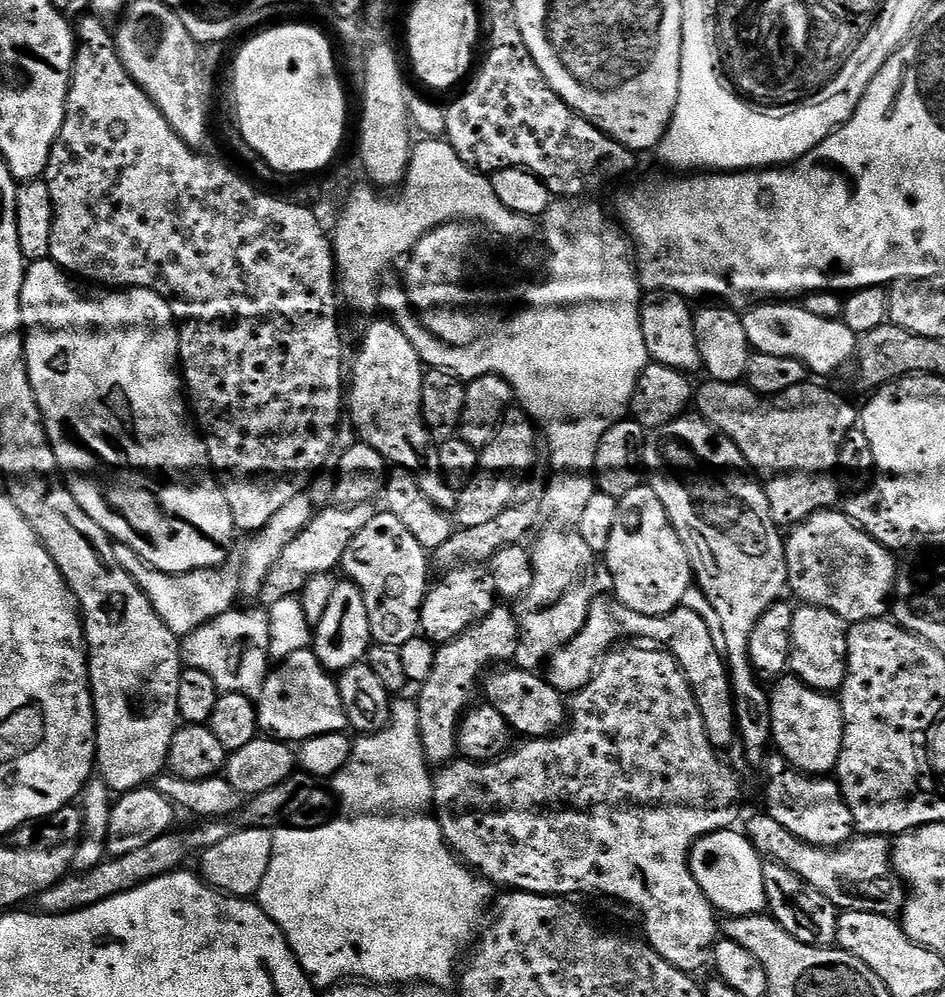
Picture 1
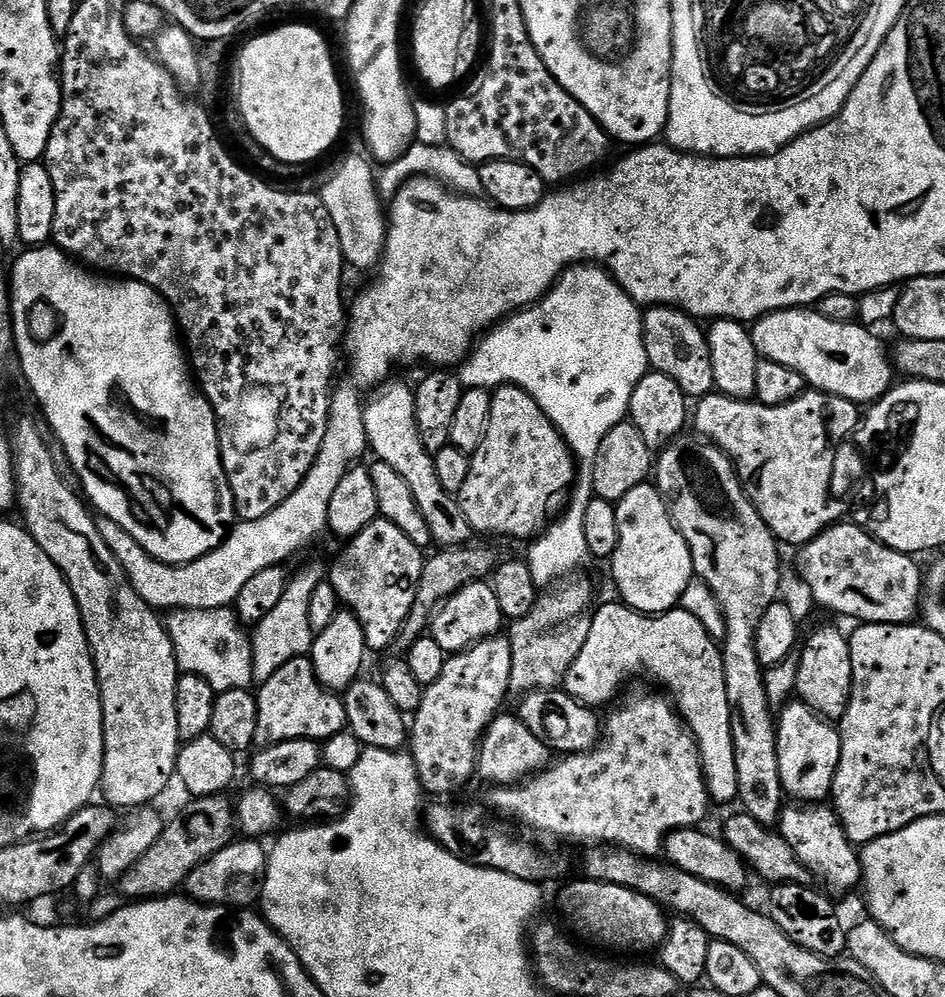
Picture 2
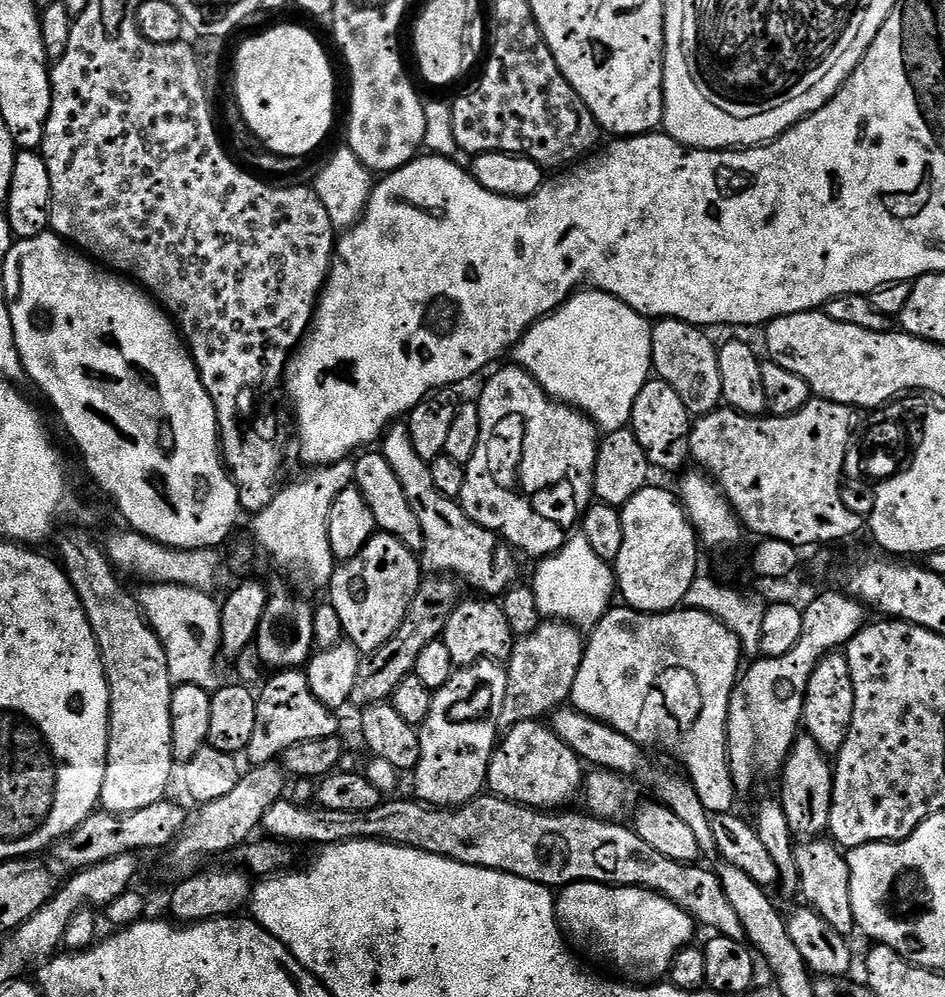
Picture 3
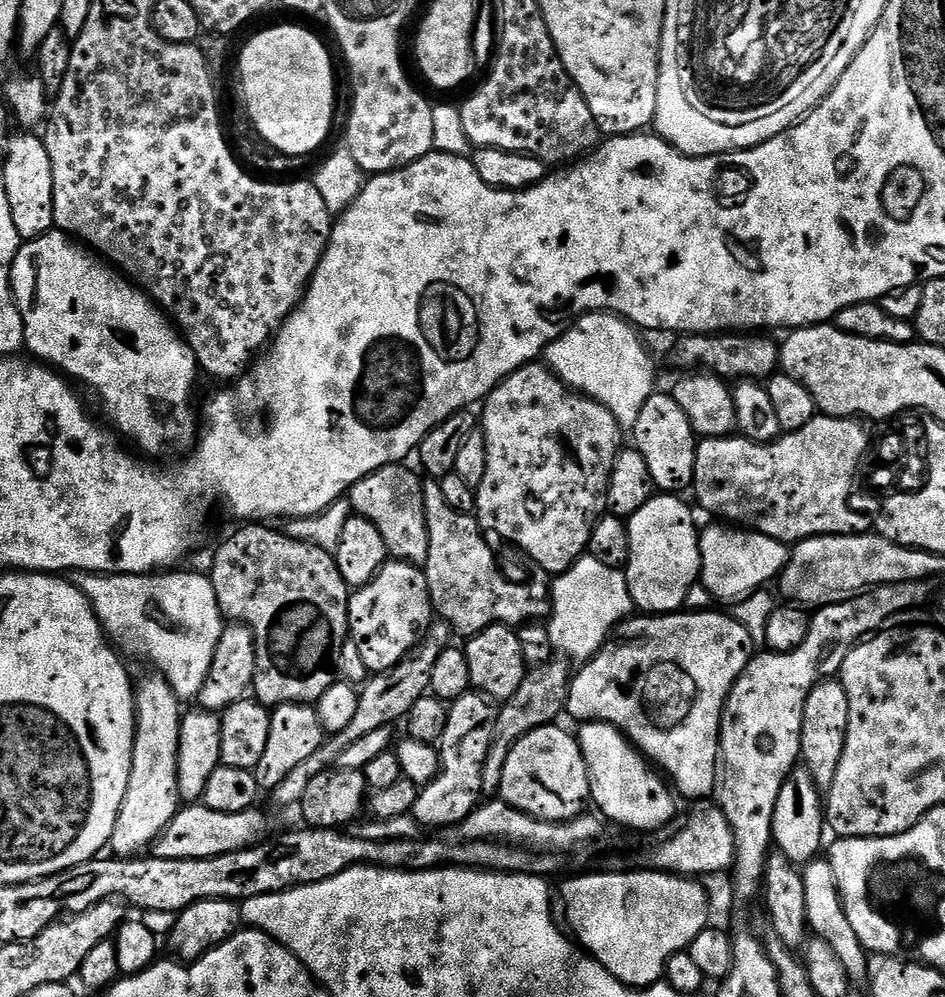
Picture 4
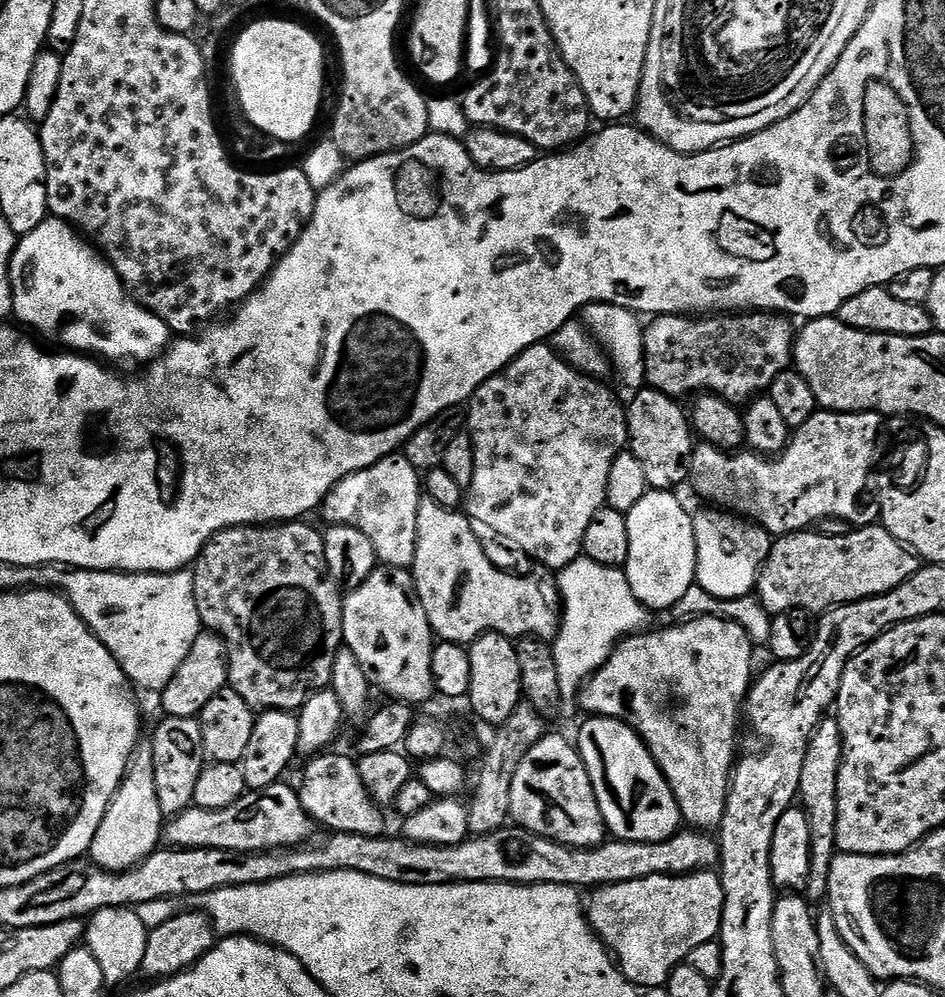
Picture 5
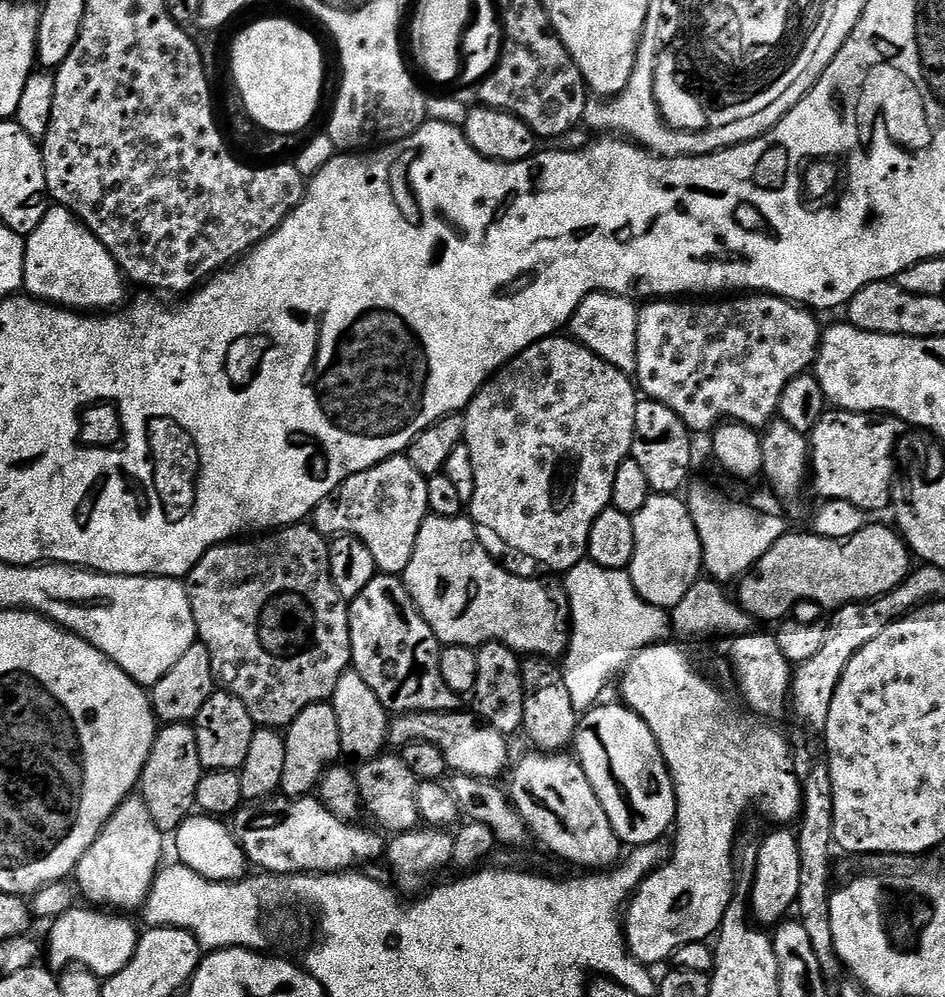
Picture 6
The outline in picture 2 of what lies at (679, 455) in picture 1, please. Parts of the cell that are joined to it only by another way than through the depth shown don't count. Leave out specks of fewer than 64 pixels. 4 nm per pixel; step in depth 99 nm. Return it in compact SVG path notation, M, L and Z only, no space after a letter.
M681 434L667 444L665 448L659 449L658 455L654 460L654 484L660 490L660 497L666 502L670 518L674 522L676 529L686 538L686 546L690 546L692 555L692 570L699 579L713 594L716 595L716 601L720 604L720 609L726 622L726 638L722 641L722 651L724 653L724 673L726 674L726 698L730 702L732 711L732 737L734 738L734 766L738 766L738 804L743 811L749 812L758 822L769 826L779 825L780 814L786 807L786 793L782 786L782 778L778 770L778 746L776 745L776 721L772 703L766 698L766 686L764 685L765 668L758 662L758 650L756 649L756 635L758 634L758 622L762 622L762 614L770 610L772 604L781 599L780 596L780 551L781 545L778 543L771 530L762 522L762 514L754 506L754 502L744 492L744 483L736 473L736 467L732 464L732 459L728 457L717 444L709 444L703 438L697 438L695 435Z

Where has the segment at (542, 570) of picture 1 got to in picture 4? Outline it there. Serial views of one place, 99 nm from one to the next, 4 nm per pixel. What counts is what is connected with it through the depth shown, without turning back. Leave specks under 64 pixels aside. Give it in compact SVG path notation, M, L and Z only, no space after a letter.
M552 658L535 665L521 680L512 697L503 701L496 714L494 734L482 770L482 786L485 793L495 793L502 786L502 770L506 766L506 758L523 736L536 728L557 723L561 719L559 716L565 715L570 683L570 671L568 672L567 667L569 668L569 665L560 658Z

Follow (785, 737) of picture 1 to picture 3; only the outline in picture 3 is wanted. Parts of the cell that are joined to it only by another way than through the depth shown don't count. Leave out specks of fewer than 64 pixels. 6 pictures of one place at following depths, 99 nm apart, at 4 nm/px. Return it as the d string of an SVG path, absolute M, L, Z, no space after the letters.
M807 734L797 736L779 777L780 792L778 791L782 810L786 810L786 822L790 822L790 830L797 837L816 838L827 833L832 805L833 775L833 761L824 755L818 742L814 742L814 738Z

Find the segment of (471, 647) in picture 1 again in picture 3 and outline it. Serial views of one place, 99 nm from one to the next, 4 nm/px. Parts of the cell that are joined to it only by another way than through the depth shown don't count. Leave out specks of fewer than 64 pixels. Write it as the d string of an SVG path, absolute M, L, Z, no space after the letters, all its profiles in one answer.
M480 660L465 668L456 668L446 686L435 689L430 702L430 714L418 726L420 734L420 761L414 770L415 799L436 808L460 808L485 791L488 767L496 750L502 729L502 702L506 702L508 669L498 660Z

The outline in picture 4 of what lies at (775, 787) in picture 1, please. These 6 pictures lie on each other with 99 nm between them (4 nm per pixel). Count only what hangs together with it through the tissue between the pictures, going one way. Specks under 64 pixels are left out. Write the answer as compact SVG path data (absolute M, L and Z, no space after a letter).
M817 858L803 867L802 875L806 886L806 918L811 935L826 944L828 949L836 955L836 960L846 970L849 980L867 981L870 976L868 968L869 953L858 942L854 930L850 930L850 922L844 913L844 903L838 890L838 882L834 878L832 861L828 858Z

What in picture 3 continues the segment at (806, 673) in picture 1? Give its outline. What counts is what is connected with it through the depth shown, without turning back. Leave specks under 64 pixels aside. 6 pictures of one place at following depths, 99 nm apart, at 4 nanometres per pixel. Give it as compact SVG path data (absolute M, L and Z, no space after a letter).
M843 651L826 653L814 666L814 674L810 674L804 699L803 731L823 750L824 755L834 758L842 750L842 742L846 742L846 734L850 730L850 722L854 714L854 678L850 678L850 662Z

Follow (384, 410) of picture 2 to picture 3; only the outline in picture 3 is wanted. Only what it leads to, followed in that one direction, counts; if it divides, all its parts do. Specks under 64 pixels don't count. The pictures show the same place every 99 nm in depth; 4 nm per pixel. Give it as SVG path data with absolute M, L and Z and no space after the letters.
M393 423L384 433L382 451L394 474L398 474L398 482L402 482L406 498L410 498L410 510L414 510L414 514L418 514L418 522L422 522L423 567L436 574L451 574L488 598L499 597L513 587L518 580L517 553L495 532L475 524L453 497L443 496L438 486L434 486L434 478L430 478L428 469L429 461L418 458L418 450L414 450L414 442L410 442L407 423Z

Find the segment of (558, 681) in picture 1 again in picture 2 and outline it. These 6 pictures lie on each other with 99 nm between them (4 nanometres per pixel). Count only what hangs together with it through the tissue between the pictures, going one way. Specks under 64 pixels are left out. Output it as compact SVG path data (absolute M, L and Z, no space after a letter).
M623 602L615 603L601 608L599 605L593 611L590 635L578 658L574 658L574 666L566 672L563 691L580 704L600 710L603 704L611 705L625 691L627 680L649 672L661 684L659 687L670 697L696 739L709 797L715 803L716 800L720 804L731 800L733 803L738 797L738 766L734 766L732 711L726 698L721 645L710 638L706 626L694 618L691 610L645 614L633 612Z

